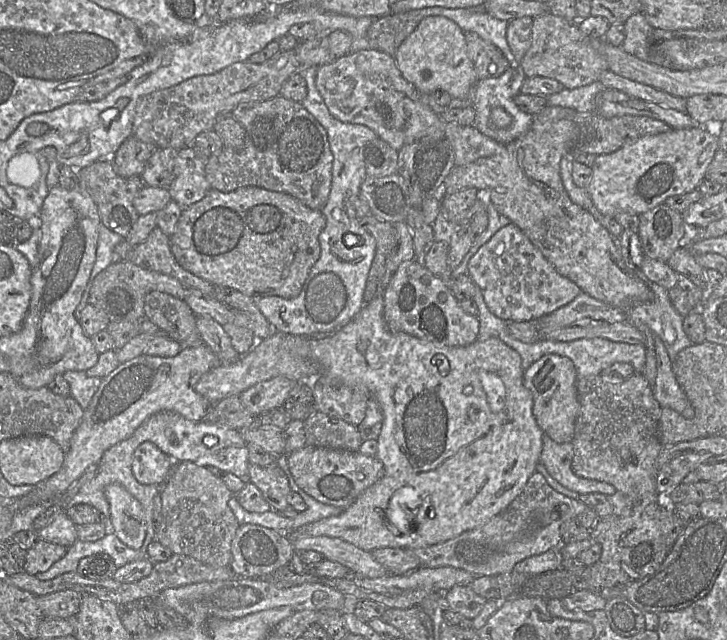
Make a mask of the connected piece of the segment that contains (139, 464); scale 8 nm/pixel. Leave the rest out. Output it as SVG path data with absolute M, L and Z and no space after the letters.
M151 442L139 445L133 454L132 472L143 485L162 486L174 465L174 461Z

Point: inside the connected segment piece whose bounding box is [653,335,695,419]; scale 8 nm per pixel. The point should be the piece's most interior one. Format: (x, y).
(667, 391)

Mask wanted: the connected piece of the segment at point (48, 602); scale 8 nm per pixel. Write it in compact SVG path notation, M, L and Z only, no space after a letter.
M64 590L37 597L37 604L44 618L70 619L79 611L82 597L76 591Z

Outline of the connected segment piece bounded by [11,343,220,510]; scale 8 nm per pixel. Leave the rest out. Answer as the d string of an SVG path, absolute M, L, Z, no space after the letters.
M203 343L185 347L174 357L142 354L119 364L103 378L90 405L84 410L61 469L29 494L11 501L11 508L24 509L66 492L86 471L98 465L106 450L129 438L142 423L158 412L176 412L194 422L205 420L212 405L197 393L195 386L202 375L219 364L217 356Z

